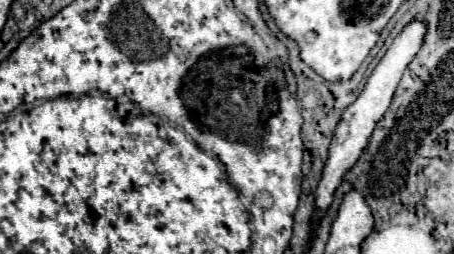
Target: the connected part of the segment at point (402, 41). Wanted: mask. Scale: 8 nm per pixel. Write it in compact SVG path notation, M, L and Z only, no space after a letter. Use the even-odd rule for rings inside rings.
M413 21L409 23L391 43L391 47L387 49L385 57L379 61L379 65L373 69L371 77L367 79L367 85L363 89L363 93L357 97L355 103L351 103L345 113L341 115L341 121L335 129L335 135L331 139L329 145L329 159L325 161L323 167L323 175L321 175L321 183L317 185L315 191L315 207L321 207L321 211L317 211L317 215L325 215L327 209L333 203L333 195L337 191L337 187L341 187L341 179L347 175L349 167L353 167L353 163L357 163L357 159L361 157L361 153L365 151L367 143L369 143L369 135L373 133L373 127L379 123L379 119L385 115L385 111L389 109L391 97L395 93L395 87L405 71L405 67L409 65L409 61L417 55L419 47L421 47L421 39L425 35L425 23L423 21Z

